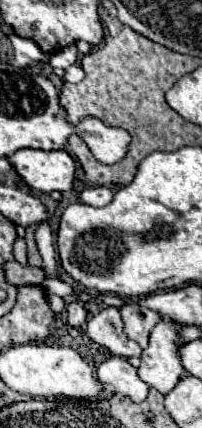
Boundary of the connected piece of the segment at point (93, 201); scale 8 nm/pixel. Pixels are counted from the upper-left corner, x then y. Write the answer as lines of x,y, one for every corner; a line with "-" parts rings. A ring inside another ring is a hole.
87,187
85,191
81,191
81,201
91,207
105,207
107,203
111,203
111,199
113,191
109,187

